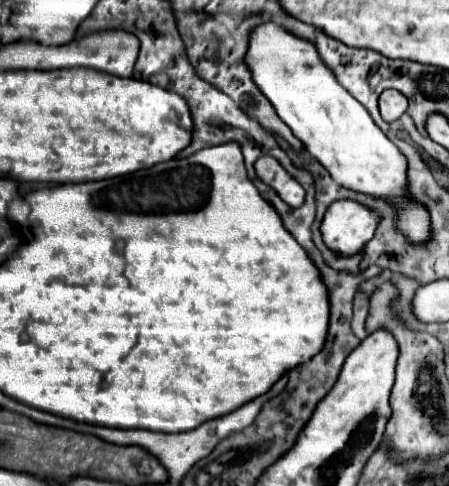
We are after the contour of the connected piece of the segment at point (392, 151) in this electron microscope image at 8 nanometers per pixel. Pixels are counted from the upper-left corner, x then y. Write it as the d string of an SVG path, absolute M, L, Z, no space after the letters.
M265 21L251 29L245 63L253 83L271 101L281 121L339 185L391 201L399 207L399 229L409 241L429 241L429 213L407 195L407 159L373 123L367 109L335 81L335 73L323 65L311 41L291 35L273 21Z

